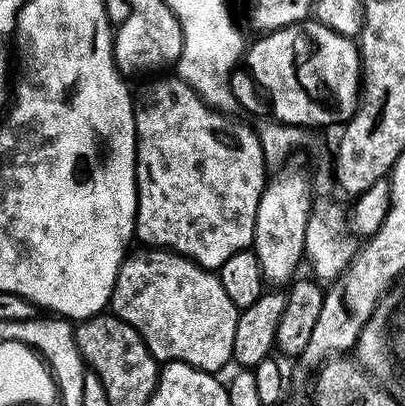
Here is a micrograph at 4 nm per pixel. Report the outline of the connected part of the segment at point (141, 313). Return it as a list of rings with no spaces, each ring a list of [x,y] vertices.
[[[137,248],[126,257],[119,268],[111,299],[112,313],[131,324],[135,332],[147,344],[147,348],[158,363],[186,362],[200,370],[221,372],[225,365],[230,365],[235,344],[235,324],[238,308],[231,304],[227,292],[223,292],[220,277],[214,271],[205,270],[189,258],[174,254],[172,250],[160,248]]]

